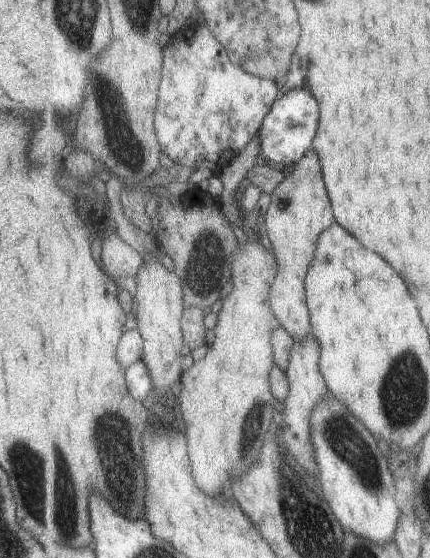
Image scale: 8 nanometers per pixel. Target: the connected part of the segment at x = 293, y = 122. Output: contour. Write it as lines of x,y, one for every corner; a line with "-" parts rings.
300,87
286,93
274,105
261,130
263,156
273,160
280,167
298,163
315,146
321,131
321,101
309,88

